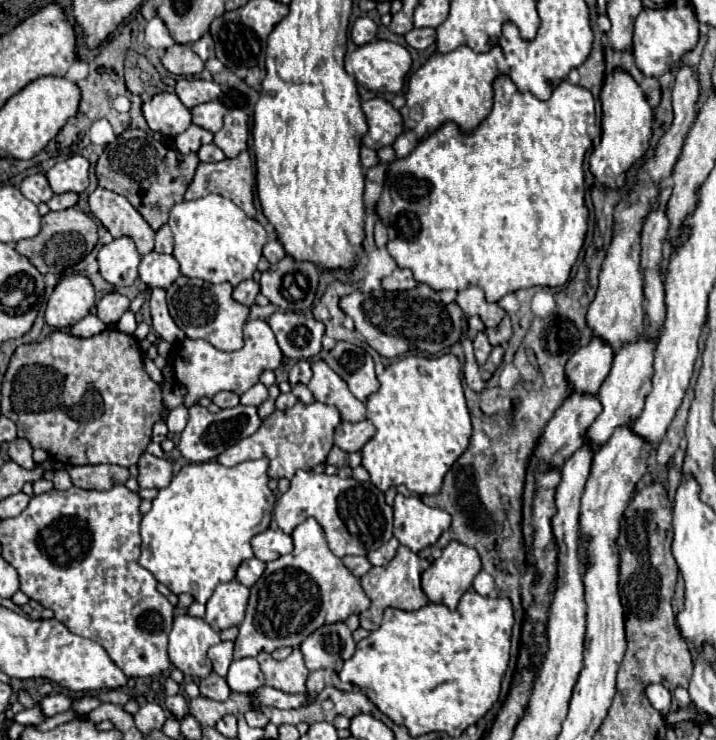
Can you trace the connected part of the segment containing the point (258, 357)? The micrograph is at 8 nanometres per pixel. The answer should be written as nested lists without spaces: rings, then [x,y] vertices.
[[[247,320],[245,328],[243,328],[243,338],[245,338],[245,346],[237,352],[223,352],[217,350],[215,346],[211,346],[207,340],[191,340],[185,338],[175,350],[173,350],[173,370],[175,370],[175,380],[179,384],[185,386],[187,394],[183,398],[183,404],[179,408],[173,408],[169,418],[167,418],[167,426],[169,432],[179,434],[183,432],[185,424],[187,424],[187,410],[197,404],[203,396],[213,398],[219,390],[231,390],[235,394],[243,394],[247,392],[253,384],[259,382],[261,372],[265,370],[277,370],[281,366],[283,354],[281,348],[277,346],[275,334],[269,328],[269,324],[265,320]]]

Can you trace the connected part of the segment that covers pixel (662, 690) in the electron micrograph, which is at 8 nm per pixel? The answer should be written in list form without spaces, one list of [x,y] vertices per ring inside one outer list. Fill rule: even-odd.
[[[651,684],[645,692],[647,692],[647,698],[649,698],[651,706],[661,716],[665,716],[669,712],[669,706],[671,706],[671,692],[663,684]]]

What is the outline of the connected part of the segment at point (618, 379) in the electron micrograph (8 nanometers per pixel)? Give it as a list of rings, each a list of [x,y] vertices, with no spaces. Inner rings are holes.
[[[643,334],[643,340],[639,340],[639,344],[627,344],[627,348],[623,348],[623,352],[619,352],[613,358],[611,372],[605,378],[605,382],[601,384],[599,394],[597,394],[603,410],[587,430],[587,440],[595,450],[609,442],[615,428],[631,426],[641,416],[643,396],[647,396],[647,388],[651,388],[651,356],[653,356],[653,352],[655,352],[655,340],[649,340],[647,334]]]

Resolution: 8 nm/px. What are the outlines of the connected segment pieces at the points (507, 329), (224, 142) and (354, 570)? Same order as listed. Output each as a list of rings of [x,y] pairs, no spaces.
[[[505,316],[501,320],[501,324],[495,328],[495,336],[491,338],[491,346],[499,346],[499,344],[505,344],[509,338],[511,338],[511,322],[509,322],[509,316]]]
[[[233,108],[225,114],[223,128],[215,134],[215,144],[225,152],[227,158],[237,156],[239,152],[247,150],[247,138],[249,138],[249,118],[243,110]]]
[[[343,556],[341,560],[349,568],[349,572],[353,576],[357,576],[357,578],[361,578],[363,574],[367,574],[369,568],[371,568],[371,564],[369,564],[369,560],[365,556]]]

